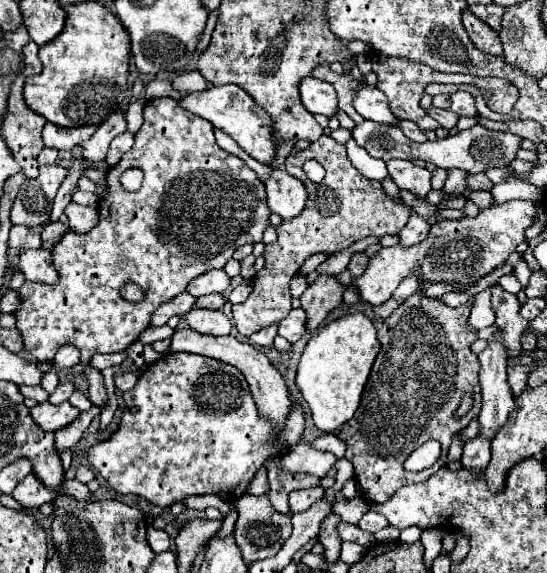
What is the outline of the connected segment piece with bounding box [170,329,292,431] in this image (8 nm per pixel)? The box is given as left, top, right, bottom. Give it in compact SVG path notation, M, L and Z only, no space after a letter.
M184 329L184 331L176 331L174 337L172 337L172 345L170 345L170 353L176 353L176 351L184 351L184 353L196 353L196 355L204 355L204 357L210 357L210 359L218 359L218 361L224 361L224 363L230 363L234 365L236 369L240 369L250 385L250 391L252 391L252 397L254 397L254 403L256 403L256 409L260 413L260 417L268 419L274 427L274 431L282 431L284 427L284 421L292 409L292 401L290 401L290 395L288 395L288 389L286 389L286 383L284 383L284 377L280 375L280 371L268 361L268 357L264 353L260 353L256 347L244 343L244 341L238 341L236 337L232 335L226 335L226 337L212 337L212 335L198 335L196 331L190 331L190 329Z

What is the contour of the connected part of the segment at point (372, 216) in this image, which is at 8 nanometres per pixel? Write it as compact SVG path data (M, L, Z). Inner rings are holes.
M322 135L318 141L310 143L310 147L304 151L294 147L286 157L286 171L306 185L308 201L298 217L284 221L278 227L278 241L266 245L264 249L266 265L252 279L252 293L244 303L232 307L234 325L244 337L250 337L252 333L268 327L270 323L278 323L282 321L282 317L286 317L286 313L292 309L290 305L292 297L288 287L290 279L294 277L294 273L298 273L298 269L310 255L314 253L332 255L340 249L350 247L354 241L370 235L374 237L396 235L410 219L410 209L406 205L396 203L390 195L386 195L380 181L370 181L358 169L354 169L352 163L348 161L346 147L336 143L328 135ZM310 159L318 161L326 169L322 183L312 183L304 175L302 165Z

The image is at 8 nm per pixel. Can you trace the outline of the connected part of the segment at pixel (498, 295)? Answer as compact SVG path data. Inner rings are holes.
M500 285L492 287L492 311L496 313L496 325L502 331L502 345L508 349L508 359L516 359L524 353L520 335L528 327L528 321L520 315L518 297L506 293Z

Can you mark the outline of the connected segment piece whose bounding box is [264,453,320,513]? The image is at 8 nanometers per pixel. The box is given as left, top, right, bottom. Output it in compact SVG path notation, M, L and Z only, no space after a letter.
M278 453L278 455L270 455L266 461L264 461L264 467L268 471L268 481L270 481L270 493L268 493L268 499L272 501L274 509L278 509L278 513L288 513L290 509L290 503L288 503L288 495L294 491L294 489L308 489L308 487L314 487L320 483L320 477L314 477L314 475L308 475L308 473L288 473L280 467L280 461L282 461L282 455L284 453Z

